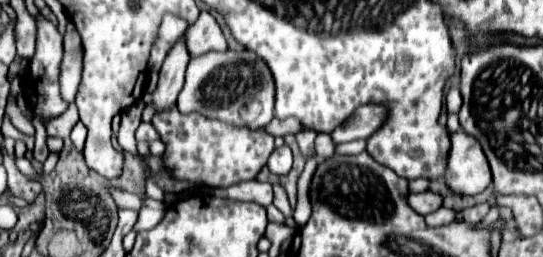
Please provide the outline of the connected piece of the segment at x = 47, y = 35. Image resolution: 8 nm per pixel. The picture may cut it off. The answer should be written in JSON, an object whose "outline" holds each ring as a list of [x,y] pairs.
{"outline":[[[44,16],[36,18],[36,24],[38,24],[38,38],[36,38],[36,54],[34,58],[30,60],[30,66],[26,70],[26,76],[22,80],[22,90],[24,90],[24,96],[34,112],[34,128],[36,128],[36,146],[34,146],[34,158],[38,162],[44,164],[44,160],[48,158],[50,150],[46,146],[46,128],[42,124],[44,118],[52,118],[52,116],[60,116],[66,108],[68,108],[68,102],[62,100],[60,96],[60,64],[62,64],[62,36],[60,32],[56,30],[56,26],[52,22],[48,22]]]}

